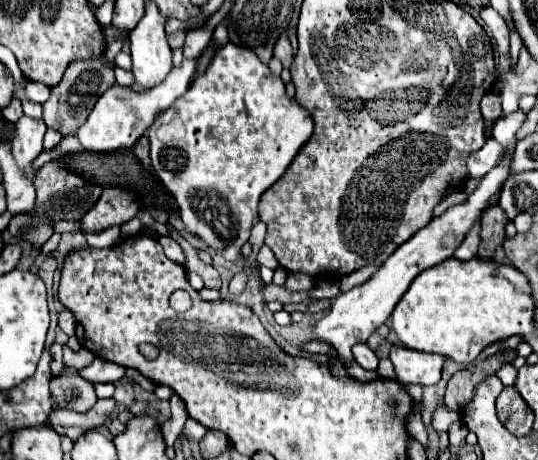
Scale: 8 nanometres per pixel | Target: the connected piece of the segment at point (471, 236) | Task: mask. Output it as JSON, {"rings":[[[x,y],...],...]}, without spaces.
{"rings":[[[480,220],[476,222],[476,228],[472,228],[472,232],[468,232],[468,236],[464,236],[460,248],[456,248],[456,252],[454,252],[454,258],[458,258],[458,260],[476,258],[478,244],[480,244]]]}

